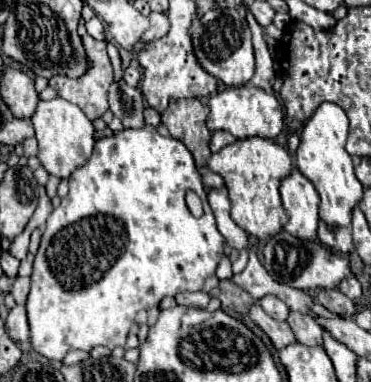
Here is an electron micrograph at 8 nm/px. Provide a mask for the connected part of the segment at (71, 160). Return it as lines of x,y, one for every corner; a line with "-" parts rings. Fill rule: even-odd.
53,98
49,102
41,100
31,120
35,126
35,138
39,142
37,158
49,174
57,178
69,178
77,168
89,162
89,156
95,146
95,128
79,106
63,98

